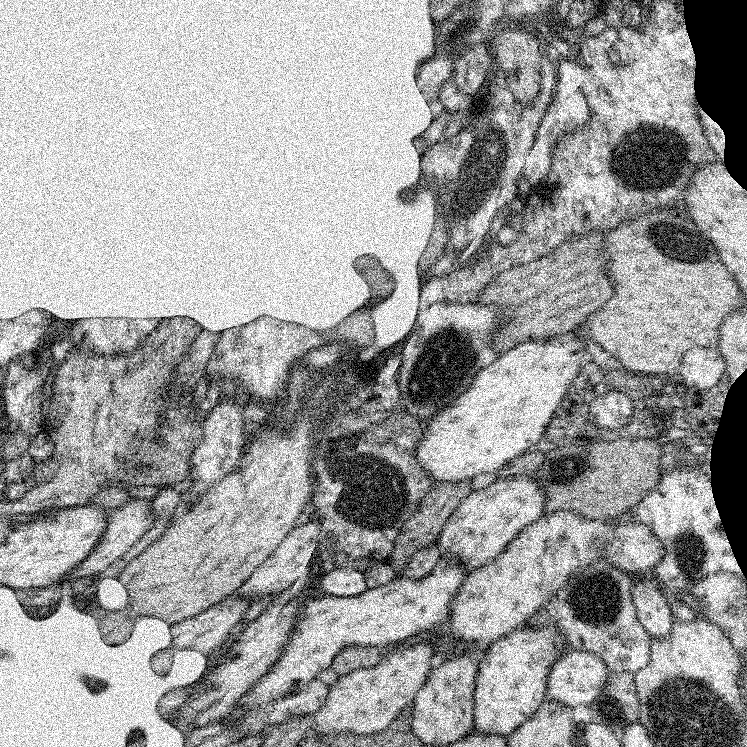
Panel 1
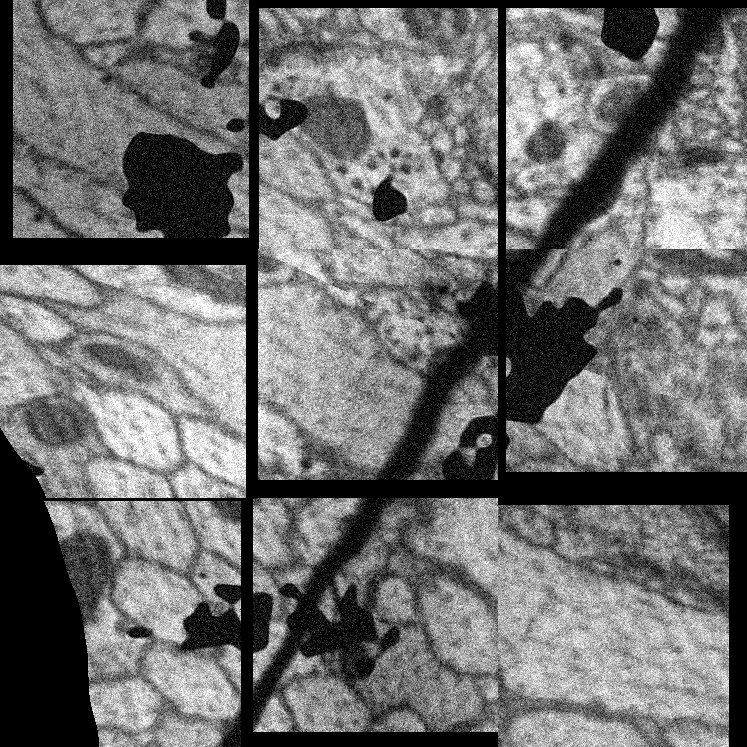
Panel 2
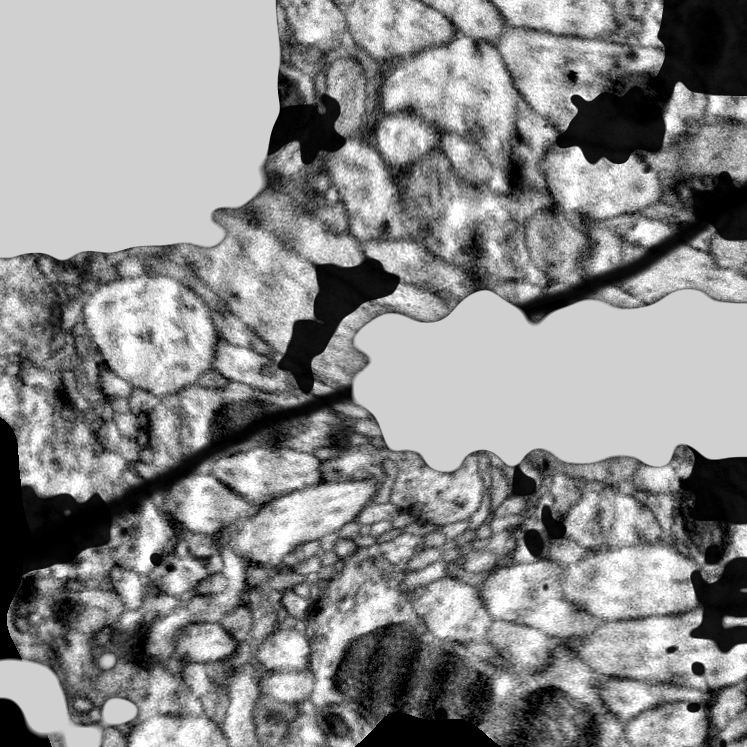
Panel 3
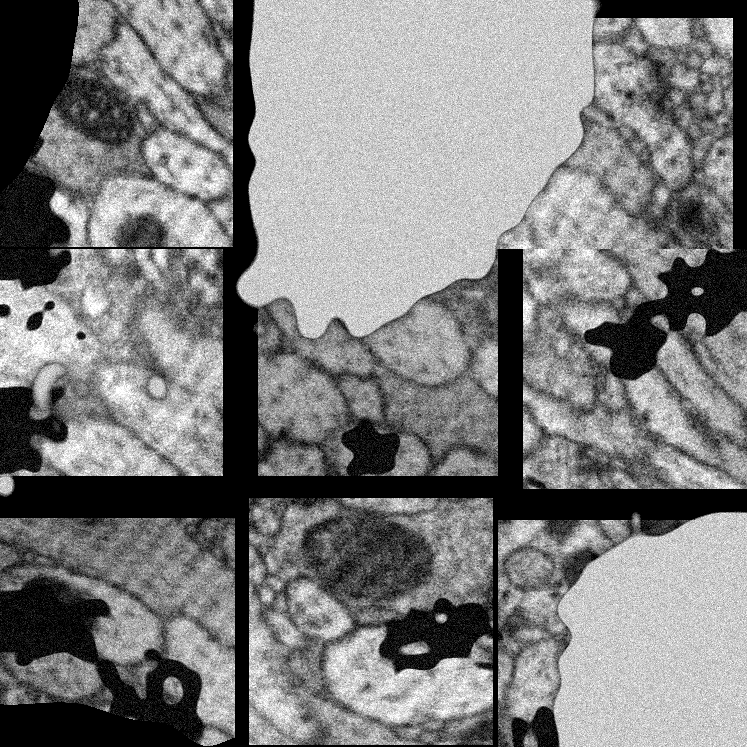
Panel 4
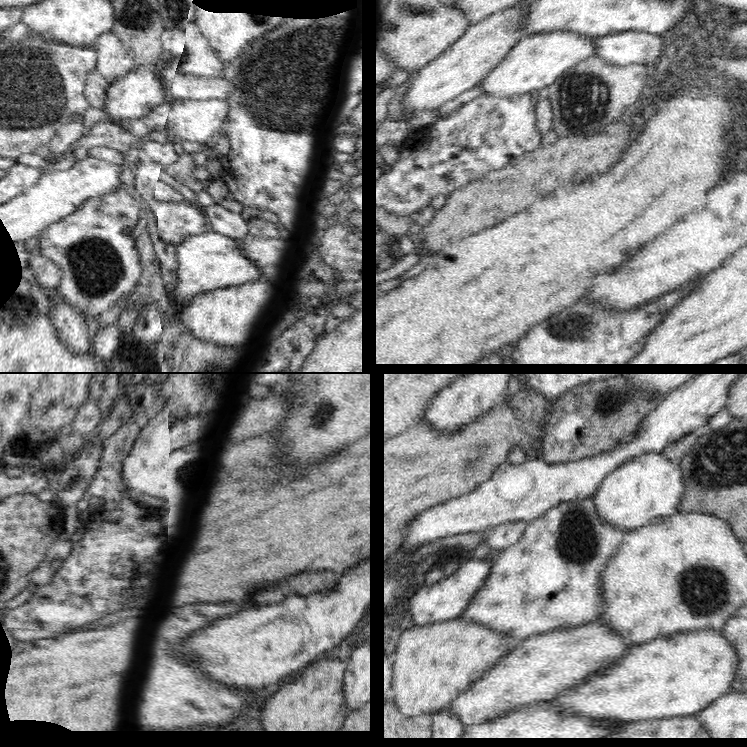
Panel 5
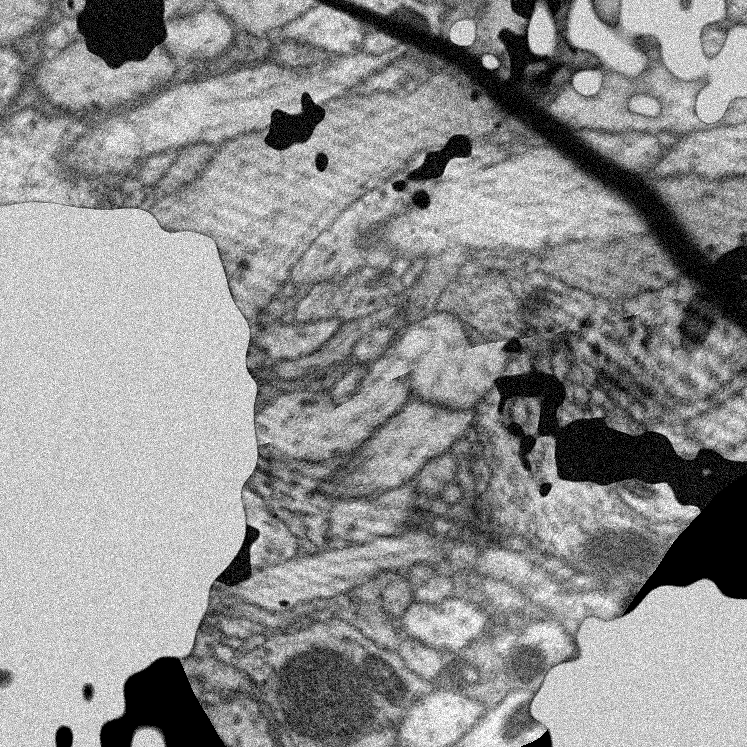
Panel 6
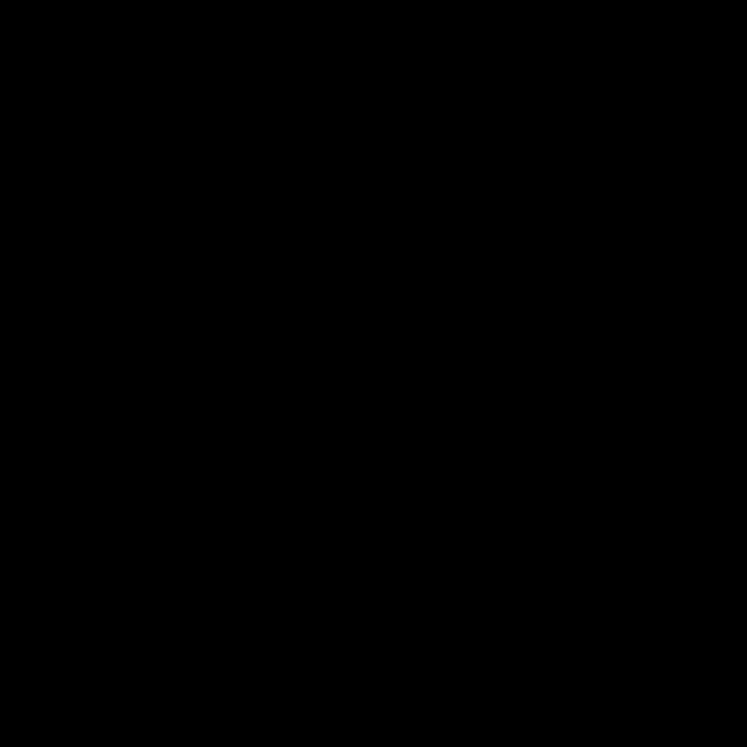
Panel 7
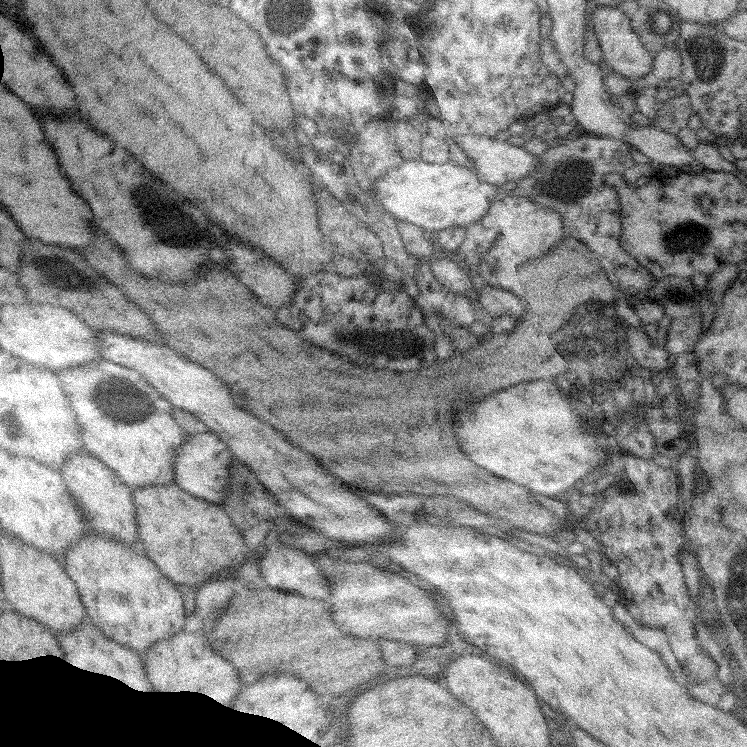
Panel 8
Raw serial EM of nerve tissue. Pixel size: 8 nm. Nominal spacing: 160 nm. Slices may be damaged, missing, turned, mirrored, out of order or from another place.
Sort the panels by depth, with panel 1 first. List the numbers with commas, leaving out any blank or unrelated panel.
1, 3, 4, 5, 6, 8, 2

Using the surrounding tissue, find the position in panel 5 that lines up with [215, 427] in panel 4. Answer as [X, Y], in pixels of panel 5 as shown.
[604, 271]

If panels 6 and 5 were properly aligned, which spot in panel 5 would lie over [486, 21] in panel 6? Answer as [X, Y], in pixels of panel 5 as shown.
[657, 479]

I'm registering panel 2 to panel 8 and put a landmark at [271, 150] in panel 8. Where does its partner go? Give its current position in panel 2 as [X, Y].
[345, 227]

